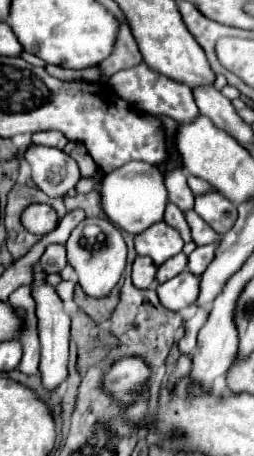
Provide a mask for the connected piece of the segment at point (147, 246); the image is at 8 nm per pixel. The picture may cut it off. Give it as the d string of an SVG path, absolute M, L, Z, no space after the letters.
M163 221L153 223L151 227L147 227L147 231L135 235L137 255L151 257L157 267L163 265L167 259L171 259L173 255L181 253L183 245L185 243L181 235Z

